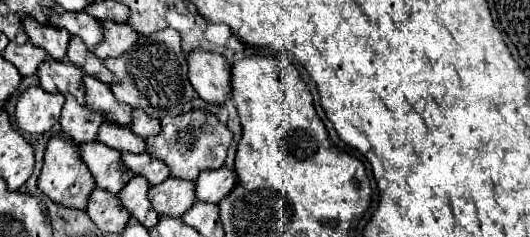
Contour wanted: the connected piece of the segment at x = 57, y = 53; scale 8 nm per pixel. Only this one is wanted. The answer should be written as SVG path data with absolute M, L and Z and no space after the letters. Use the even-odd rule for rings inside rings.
M25 16L23 28L25 28L29 40L35 46L43 48L49 54L49 58L53 58L53 60L63 60L65 58L67 44L69 44L69 38L71 38L69 32L65 32L63 28L55 28L55 26L41 26L31 16Z

